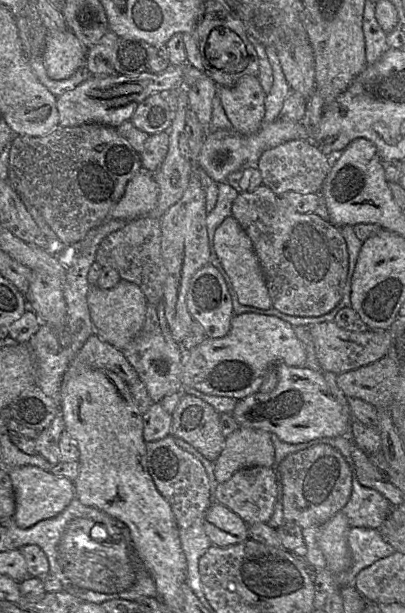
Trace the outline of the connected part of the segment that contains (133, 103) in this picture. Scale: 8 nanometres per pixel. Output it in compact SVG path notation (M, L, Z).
M169 65L161 73L141 73L136 76L91 76L72 90L57 97L58 127L74 127L86 123L98 123L119 127L129 121L140 102L147 97L176 88L184 81L184 65Z

